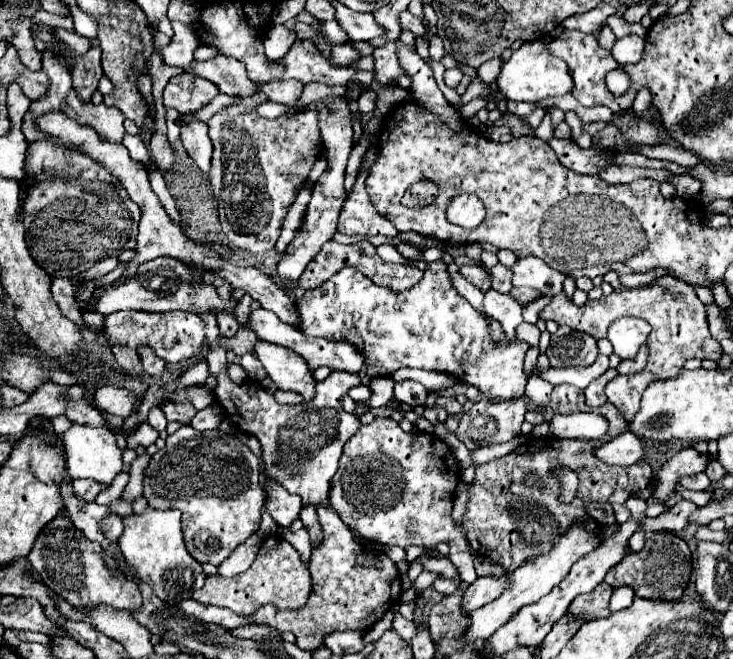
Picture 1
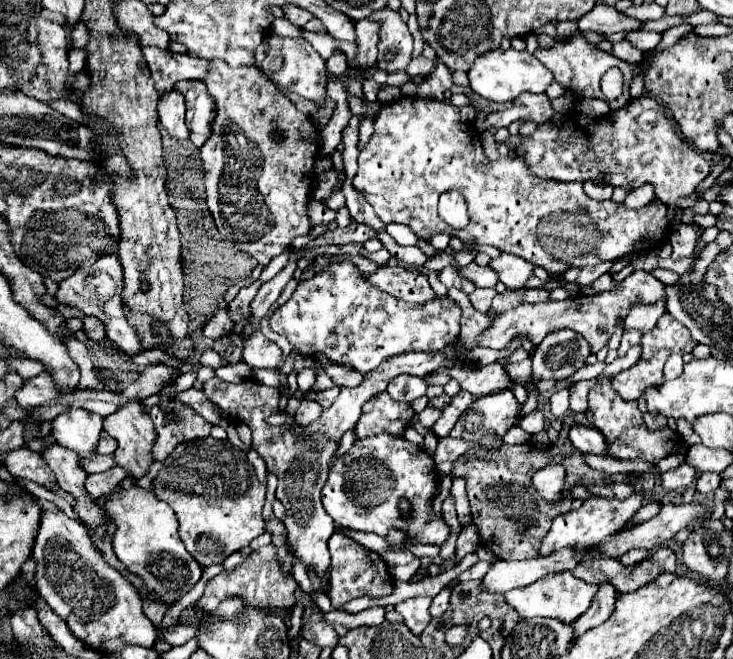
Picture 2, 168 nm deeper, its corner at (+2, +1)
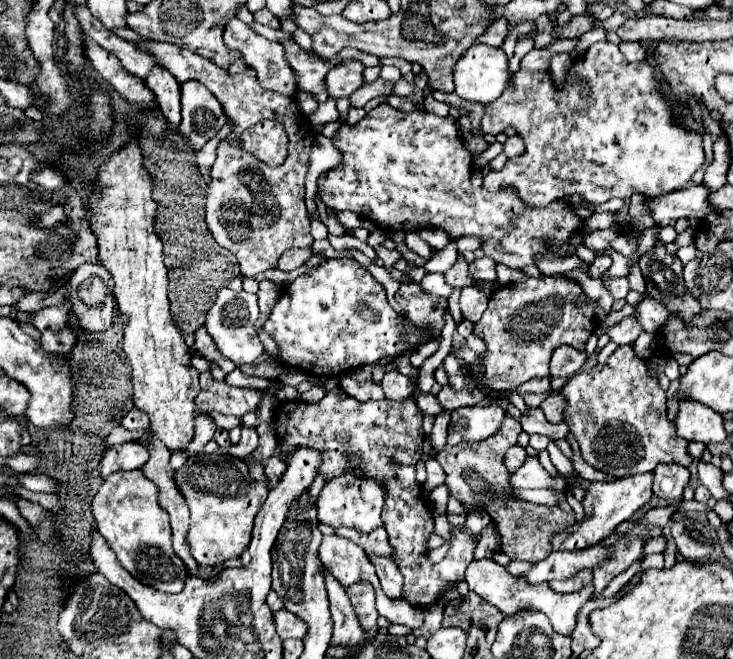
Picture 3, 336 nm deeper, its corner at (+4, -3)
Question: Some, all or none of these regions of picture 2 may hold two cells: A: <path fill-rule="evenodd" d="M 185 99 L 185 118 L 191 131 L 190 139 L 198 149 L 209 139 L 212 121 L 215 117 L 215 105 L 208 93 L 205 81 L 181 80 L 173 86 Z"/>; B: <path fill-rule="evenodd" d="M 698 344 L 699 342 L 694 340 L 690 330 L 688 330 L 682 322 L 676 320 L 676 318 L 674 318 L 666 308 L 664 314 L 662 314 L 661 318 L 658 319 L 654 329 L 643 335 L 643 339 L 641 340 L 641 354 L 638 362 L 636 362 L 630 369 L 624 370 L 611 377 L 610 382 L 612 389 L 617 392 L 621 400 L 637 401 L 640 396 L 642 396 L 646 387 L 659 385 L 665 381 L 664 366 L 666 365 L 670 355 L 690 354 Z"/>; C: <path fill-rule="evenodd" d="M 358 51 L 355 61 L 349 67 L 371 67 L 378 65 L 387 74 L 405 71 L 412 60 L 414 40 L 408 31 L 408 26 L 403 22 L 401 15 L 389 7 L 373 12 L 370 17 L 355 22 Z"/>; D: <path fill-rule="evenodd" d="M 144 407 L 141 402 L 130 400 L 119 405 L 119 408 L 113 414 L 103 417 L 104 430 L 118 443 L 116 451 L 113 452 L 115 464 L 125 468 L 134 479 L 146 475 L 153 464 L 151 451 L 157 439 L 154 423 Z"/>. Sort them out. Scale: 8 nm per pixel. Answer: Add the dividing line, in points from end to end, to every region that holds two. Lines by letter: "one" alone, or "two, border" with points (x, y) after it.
A: one
B: one
C: two, border (368, 19), (378, 20), (381, 24), (377, 41), (377, 64)
D: one

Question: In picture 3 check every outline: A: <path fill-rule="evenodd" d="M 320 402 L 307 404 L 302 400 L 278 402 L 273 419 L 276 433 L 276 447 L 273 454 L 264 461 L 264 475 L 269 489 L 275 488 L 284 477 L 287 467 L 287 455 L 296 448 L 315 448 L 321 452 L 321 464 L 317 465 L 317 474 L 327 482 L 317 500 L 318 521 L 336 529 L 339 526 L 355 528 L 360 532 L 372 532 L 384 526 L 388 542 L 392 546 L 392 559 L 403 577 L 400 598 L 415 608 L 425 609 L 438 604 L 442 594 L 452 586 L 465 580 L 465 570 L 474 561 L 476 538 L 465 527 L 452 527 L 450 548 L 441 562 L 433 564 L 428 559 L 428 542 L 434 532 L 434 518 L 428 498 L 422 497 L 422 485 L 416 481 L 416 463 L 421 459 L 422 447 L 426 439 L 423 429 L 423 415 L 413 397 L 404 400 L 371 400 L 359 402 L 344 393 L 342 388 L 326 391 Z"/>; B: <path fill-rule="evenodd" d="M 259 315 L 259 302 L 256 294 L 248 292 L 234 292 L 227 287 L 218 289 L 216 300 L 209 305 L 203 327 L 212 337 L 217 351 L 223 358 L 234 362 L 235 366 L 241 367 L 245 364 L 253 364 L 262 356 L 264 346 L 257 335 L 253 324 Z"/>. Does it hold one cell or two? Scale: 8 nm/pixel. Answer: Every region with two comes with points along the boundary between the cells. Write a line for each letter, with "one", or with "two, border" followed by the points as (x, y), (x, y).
A: two, border (327, 481), (350, 471), (361, 477), (373, 478), (384, 493), (380, 514), (383, 525)
B: one

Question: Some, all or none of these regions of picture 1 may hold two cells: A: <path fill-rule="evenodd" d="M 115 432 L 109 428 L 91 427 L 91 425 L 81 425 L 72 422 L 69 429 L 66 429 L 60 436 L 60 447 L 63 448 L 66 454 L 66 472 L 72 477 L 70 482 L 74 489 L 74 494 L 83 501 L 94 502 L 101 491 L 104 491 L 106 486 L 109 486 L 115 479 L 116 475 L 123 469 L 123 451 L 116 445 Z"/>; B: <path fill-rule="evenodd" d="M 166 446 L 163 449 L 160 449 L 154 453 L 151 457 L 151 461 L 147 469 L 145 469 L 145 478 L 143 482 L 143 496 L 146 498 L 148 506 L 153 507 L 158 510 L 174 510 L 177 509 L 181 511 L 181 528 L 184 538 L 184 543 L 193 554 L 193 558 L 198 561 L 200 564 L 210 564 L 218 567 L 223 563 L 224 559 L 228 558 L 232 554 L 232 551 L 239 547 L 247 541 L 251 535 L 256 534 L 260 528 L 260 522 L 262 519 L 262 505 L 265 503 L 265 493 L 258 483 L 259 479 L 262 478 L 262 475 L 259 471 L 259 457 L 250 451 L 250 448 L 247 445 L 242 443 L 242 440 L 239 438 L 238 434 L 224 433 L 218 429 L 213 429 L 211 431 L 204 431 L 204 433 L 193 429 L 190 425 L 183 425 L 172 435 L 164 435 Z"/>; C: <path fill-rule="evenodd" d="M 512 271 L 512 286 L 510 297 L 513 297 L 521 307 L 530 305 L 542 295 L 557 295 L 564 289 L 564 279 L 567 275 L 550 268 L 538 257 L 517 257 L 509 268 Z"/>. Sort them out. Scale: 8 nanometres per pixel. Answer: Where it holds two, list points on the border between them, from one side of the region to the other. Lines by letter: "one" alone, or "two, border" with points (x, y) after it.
A: two, border (73, 480), (75, 478), (94, 479), (106, 485)
B: one
C: two, border (513, 287), (531, 287), (543, 294)

